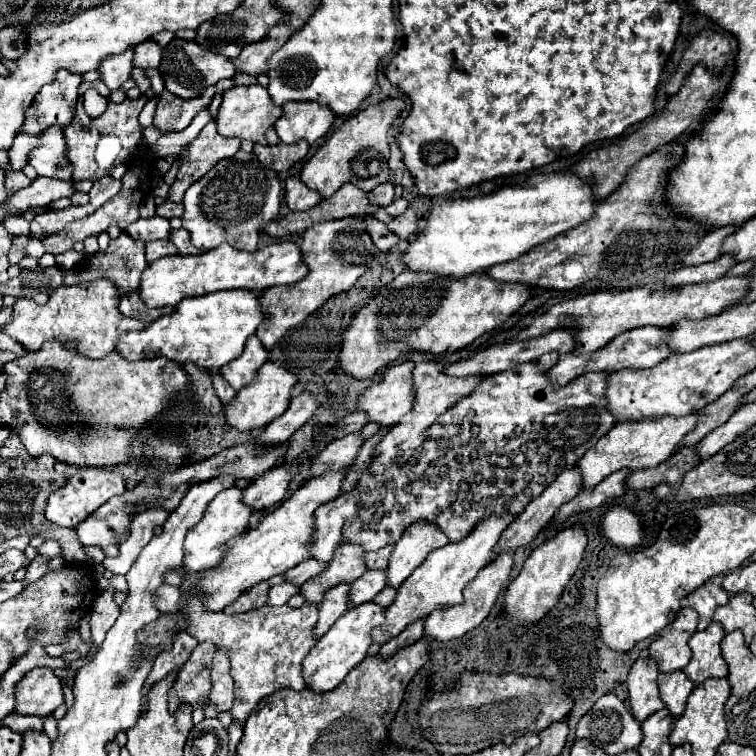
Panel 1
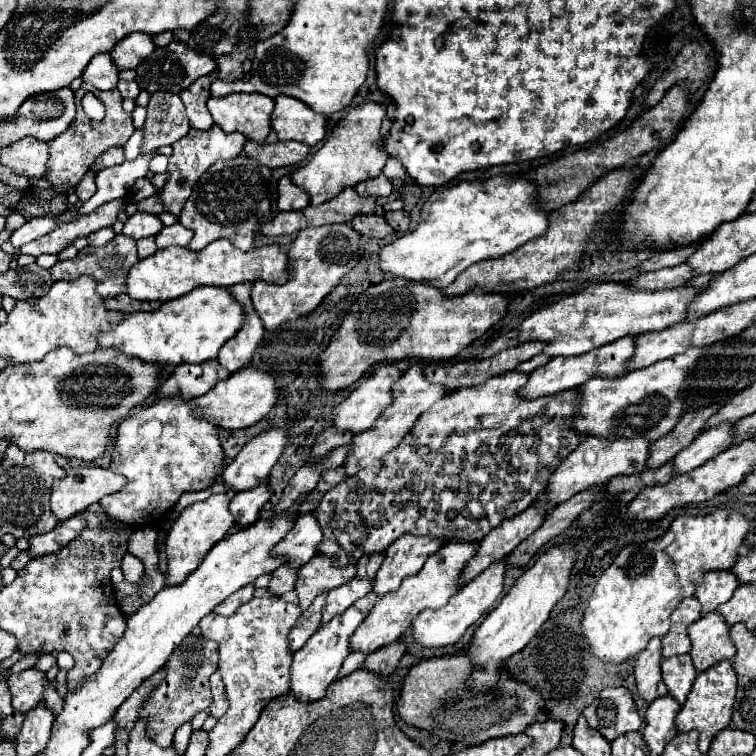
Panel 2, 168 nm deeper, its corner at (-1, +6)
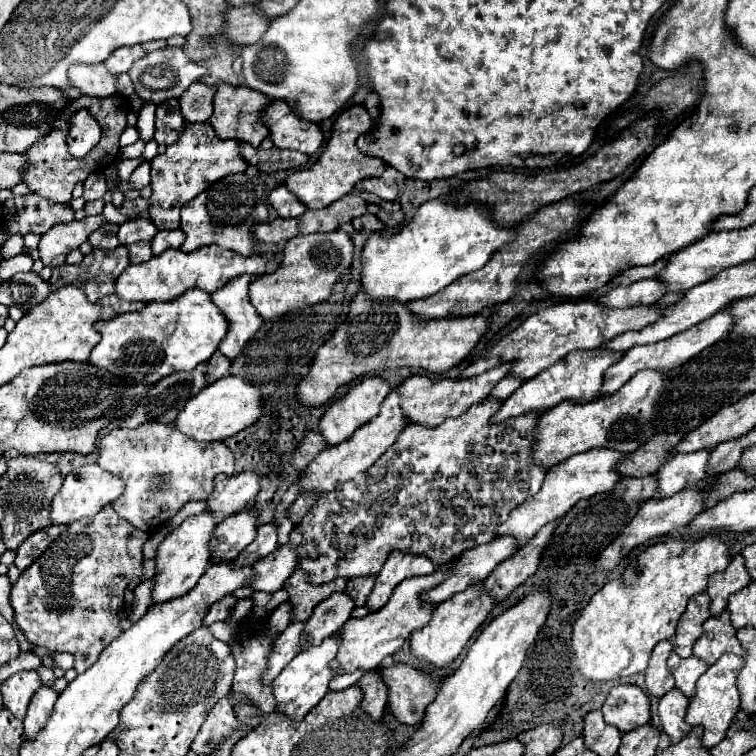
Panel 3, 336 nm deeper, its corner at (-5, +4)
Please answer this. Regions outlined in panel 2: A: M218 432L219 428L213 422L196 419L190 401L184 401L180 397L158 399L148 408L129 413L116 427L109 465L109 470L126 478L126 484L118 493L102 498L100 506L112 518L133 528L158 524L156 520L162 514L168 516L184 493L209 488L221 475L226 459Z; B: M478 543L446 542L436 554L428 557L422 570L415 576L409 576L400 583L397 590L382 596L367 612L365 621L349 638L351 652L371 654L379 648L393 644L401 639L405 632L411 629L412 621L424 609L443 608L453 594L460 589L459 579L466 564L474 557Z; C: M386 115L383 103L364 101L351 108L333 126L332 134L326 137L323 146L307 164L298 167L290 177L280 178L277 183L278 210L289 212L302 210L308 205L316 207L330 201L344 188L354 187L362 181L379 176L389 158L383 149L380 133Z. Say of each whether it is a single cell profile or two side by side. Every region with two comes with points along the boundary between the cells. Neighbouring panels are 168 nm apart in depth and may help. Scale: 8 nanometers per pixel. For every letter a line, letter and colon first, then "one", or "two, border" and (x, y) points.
A: one
B: one
C: two, border (290, 176), (290, 180), (307, 194), (310, 204)

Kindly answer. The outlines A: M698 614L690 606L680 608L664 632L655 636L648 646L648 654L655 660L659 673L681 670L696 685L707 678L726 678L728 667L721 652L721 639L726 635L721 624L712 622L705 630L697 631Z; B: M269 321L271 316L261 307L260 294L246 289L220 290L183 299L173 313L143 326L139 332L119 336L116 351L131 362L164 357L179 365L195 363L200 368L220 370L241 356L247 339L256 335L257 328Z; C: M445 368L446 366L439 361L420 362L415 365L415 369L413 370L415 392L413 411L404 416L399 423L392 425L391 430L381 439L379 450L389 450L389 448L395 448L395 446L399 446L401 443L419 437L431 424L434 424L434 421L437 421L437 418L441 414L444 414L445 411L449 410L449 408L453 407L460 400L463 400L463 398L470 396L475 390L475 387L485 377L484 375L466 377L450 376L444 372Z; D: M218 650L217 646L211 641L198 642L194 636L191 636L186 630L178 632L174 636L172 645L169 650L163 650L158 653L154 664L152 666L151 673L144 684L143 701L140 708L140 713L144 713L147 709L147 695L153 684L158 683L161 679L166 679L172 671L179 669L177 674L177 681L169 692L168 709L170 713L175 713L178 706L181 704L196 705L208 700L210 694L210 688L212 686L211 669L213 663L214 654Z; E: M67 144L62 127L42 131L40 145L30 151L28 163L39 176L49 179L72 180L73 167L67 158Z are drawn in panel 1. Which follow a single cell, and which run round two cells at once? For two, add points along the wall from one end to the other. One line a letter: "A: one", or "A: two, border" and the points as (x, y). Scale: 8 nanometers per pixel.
A: two, border (696, 630), (687, 640), (691, 650), (691, 657), (682, 670)
B: one
C: one
D: two, border (200, 642), (190, 652), (180, 669)
E: one

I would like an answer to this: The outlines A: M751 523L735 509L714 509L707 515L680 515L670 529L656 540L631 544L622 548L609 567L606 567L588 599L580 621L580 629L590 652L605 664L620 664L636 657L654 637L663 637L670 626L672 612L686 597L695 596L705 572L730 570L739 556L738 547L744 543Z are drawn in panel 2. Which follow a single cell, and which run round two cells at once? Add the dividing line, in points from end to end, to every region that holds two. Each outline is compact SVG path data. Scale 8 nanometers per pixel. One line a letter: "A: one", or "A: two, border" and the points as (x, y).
A: one

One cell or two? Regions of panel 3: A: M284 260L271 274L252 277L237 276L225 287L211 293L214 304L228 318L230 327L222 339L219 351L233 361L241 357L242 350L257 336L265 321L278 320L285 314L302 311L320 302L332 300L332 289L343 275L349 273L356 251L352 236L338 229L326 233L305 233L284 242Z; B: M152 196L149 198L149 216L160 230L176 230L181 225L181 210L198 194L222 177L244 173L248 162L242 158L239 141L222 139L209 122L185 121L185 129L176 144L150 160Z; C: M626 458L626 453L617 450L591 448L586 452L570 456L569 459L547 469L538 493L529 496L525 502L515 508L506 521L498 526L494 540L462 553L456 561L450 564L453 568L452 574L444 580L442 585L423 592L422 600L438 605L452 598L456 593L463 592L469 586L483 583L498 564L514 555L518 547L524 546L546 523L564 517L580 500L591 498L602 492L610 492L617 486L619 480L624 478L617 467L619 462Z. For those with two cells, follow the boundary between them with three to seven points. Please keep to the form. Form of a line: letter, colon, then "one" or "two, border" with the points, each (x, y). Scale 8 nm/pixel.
A: two, border (253, 277), (248, 285), (248, 299), (265, 320)
B: one
C: two, border (495, 535), (511, 534), (519, 546)

